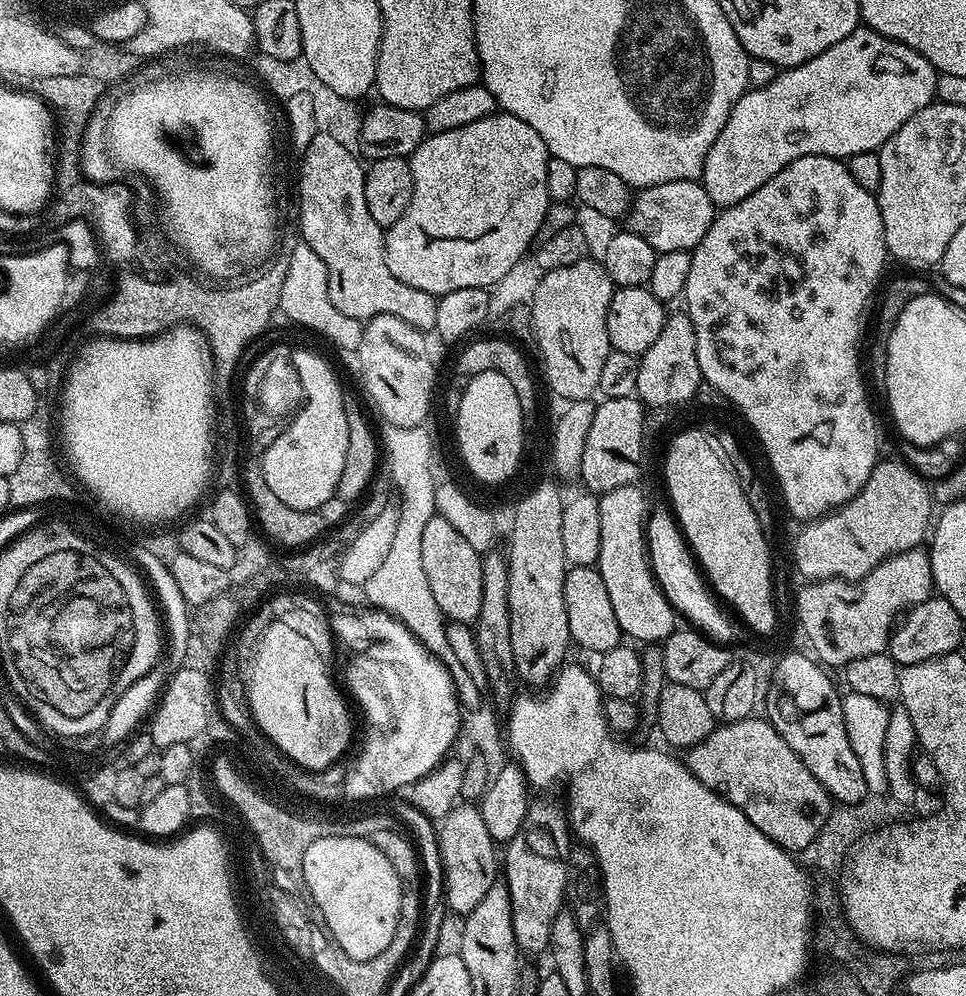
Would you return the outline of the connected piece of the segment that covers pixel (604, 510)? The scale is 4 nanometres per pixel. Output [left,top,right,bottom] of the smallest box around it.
[594,483,678,646]

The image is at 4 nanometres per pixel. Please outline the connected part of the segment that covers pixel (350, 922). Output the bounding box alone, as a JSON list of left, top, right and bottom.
[302,837,402,959]

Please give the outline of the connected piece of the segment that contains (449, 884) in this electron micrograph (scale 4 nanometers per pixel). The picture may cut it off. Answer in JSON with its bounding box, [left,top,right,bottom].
[438,802,498,917]

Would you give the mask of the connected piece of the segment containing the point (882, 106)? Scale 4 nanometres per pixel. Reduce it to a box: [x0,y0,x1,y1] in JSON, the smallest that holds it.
[702,28,938,210]

